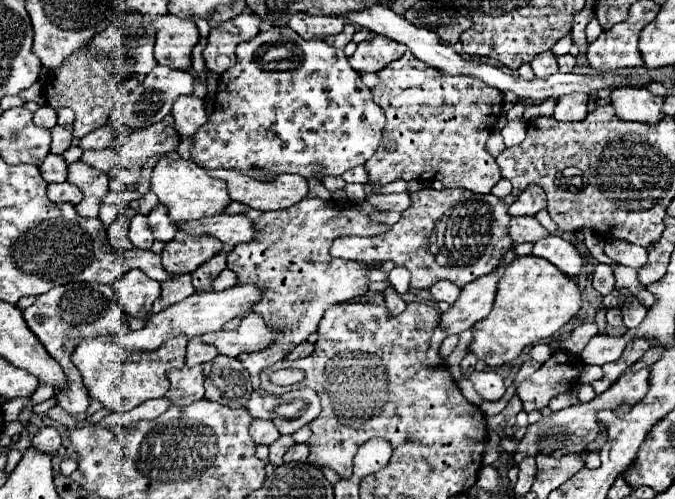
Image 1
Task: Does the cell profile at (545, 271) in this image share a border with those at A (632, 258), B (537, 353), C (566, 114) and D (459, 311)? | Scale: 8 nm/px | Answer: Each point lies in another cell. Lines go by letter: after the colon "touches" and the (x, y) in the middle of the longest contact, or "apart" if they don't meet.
A: apart
B: touches (541, 342)
C: apart
D: touches (494, 295)

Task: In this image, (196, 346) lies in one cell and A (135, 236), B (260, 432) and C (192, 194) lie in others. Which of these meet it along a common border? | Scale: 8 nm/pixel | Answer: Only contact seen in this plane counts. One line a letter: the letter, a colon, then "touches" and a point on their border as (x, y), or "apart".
A: apart
B: apart
C: apart

